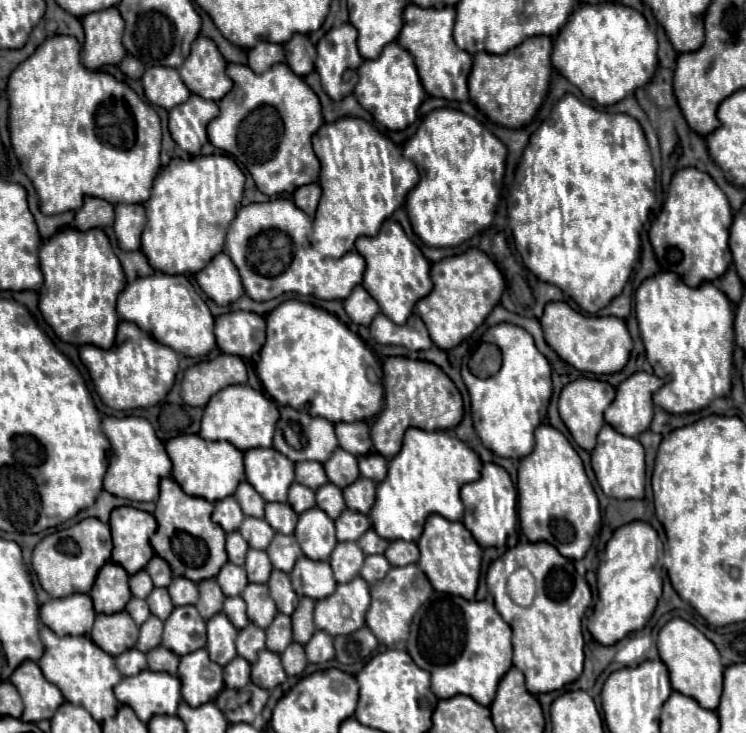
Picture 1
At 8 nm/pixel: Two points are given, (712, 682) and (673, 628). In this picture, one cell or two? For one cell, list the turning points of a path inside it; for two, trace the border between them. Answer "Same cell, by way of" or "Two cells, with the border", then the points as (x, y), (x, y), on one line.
Same cell, by way of (703, 665), (684, 650)

